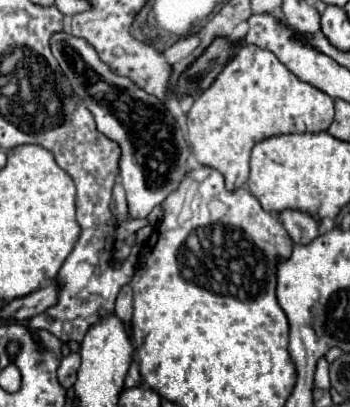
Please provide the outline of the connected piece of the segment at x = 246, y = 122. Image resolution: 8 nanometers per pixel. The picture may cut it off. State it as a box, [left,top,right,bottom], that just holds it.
[187,45,333,191]

